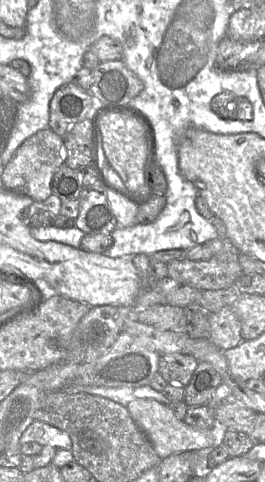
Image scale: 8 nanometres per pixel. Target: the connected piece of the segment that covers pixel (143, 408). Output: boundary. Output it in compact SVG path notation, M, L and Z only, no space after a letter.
M137 398L127 405L127 410L137 424L150 440L157 455L164 459L170 455L184 451L198 451L204 448L214 448L222 444L226 429L214 418L211 428L201 430L187 425L183 420L176 417L173 410L154 399Z

